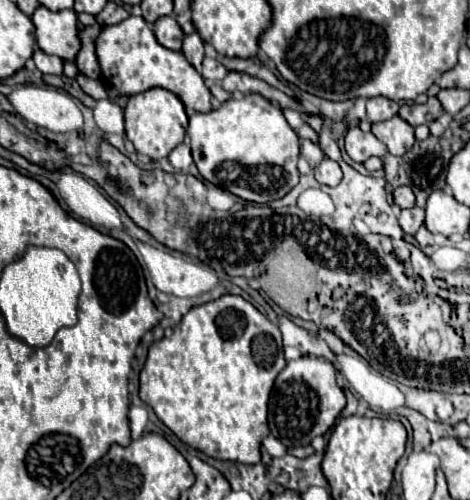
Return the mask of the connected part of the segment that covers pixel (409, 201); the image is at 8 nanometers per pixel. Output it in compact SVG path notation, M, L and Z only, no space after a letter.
M397 187L393 191L393 199L395 199L395 205L399 205L401 209L407 209L407 207L413 207L415 205L415 195L409 187Z

